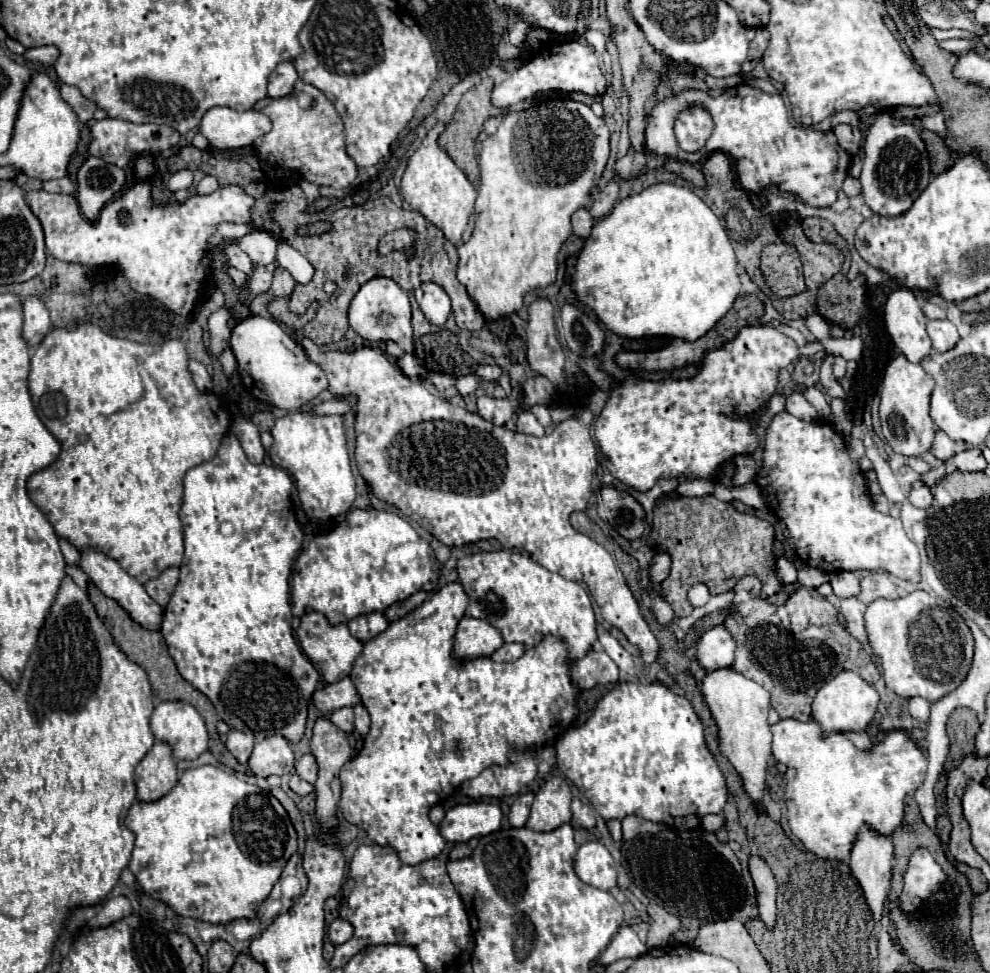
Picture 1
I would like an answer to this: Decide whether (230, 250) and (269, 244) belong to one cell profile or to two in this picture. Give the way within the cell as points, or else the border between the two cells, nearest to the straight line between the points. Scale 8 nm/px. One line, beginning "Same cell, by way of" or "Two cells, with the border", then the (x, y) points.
Two cells, with the border (236, 243), (250, 257), (250, 260), (252, 261), (253, 271)

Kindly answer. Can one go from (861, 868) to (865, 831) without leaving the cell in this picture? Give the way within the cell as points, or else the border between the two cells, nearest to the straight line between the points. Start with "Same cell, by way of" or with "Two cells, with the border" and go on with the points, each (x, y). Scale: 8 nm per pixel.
Same cell, by way of (866, 850)

